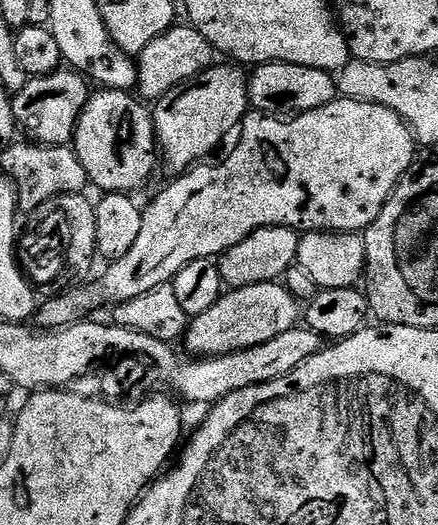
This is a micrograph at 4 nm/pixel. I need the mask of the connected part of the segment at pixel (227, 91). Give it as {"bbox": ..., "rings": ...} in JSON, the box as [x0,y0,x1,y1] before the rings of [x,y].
{"bbox":[153,63,249,175],"rings":[[[223,63],[227,65],[212,64],[210,69],[204,69],[198,73],[192,81],[186,81],[173,91],[169,91],[164,97],[160,97],[153,105],[153,116],[155,119],[155,135],[157,138],[157,149],[161,154],[161,161],[167,164],[171,175],[182,175],[192,168],[196,163],[202,162],[227,136],[234,134],[243,124],[244,117],[249,112],[247,100],[248,74],[238,64]]]}

